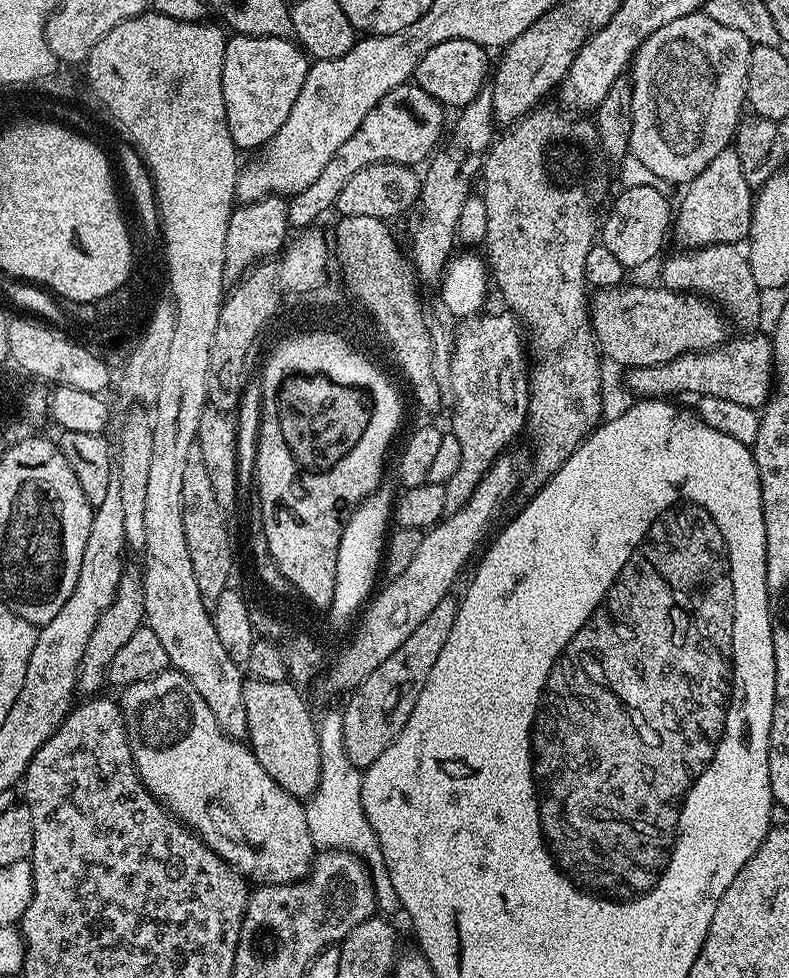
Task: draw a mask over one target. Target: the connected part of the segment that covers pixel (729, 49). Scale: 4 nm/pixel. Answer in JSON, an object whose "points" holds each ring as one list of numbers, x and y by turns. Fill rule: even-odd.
{"points":[[703,10,691,12,682,18,674,18,674,22,666,22,666,26,658,26,658,30,654,30,654,34,650,34,650,38,646,38,646,42,642,42,642,46,636,50,635,56,630,61,630,75,634,86,634,126,628,143,630,155,638,158,638,162,642,162,642,166,647,166,651,172,658,174,658,178,662,178,670,186,676,186,676,184,686,186,694,178,698,178,698,174,702,174,702,170,706,170,706,166,710,166,712,159,717,154,722,154,722,150,733,143,736,127,740,124,742,113,746,108,744,99,746,66,750,66,752,46,753,44,746,38,746,34,738,34,738,30,730,30,730,26,722,26,722,22,714,22,714,18,707,16]]}

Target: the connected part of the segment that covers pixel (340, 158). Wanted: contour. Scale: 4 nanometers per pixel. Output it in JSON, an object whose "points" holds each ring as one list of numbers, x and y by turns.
{"points":[[416,83,394,86,394,90,390,90,390,94,386,94,386,98,382,98,378,106,366,114,366,118,362,118,362,126,358,126,358,130,350,134,342,146,338,146,334,158,326,162,326,170,318,174,318,179,288,200,289,225,296,230,311,229,315,225,312,223,323,212,331,213,335,209,338,194,342,194,342,186,346,186,346,182,350,182,350,178,354,178,354,174,366,166,386,163,423,165,437,151,445,135,444,112,446,113,445,105,439,104]]}

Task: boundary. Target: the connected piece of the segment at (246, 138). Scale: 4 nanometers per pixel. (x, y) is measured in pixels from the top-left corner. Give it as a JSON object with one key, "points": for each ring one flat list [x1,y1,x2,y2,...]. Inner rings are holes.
{"points":[[236,34,225,43,222,94,226,102,226,122,230,126,230,138,235,142,237,149,259,150,270,142,270,138,274,138,274,134,278,134,278,130,282,130,282,122,286,122,298,93,302,91,302,82,306,82,309,67,309,57,292,38]]}

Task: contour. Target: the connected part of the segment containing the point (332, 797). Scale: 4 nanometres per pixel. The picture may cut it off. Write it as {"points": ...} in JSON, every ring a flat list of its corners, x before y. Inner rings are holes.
{"points":[[343,711,328,712,319,717,316,733,320,747,320,777,318,786,307,797,304,804,306,826,310,826,310,838,313,845,320,850,337,852,353,852,359,856,372,873,372,885,376,887,376,907,381,913,397,911,400,899,388,877,388,871,382,858,382,850,378,846,378,838,362,810,361,769,355,768,346,754,346,746,342,738]]}

